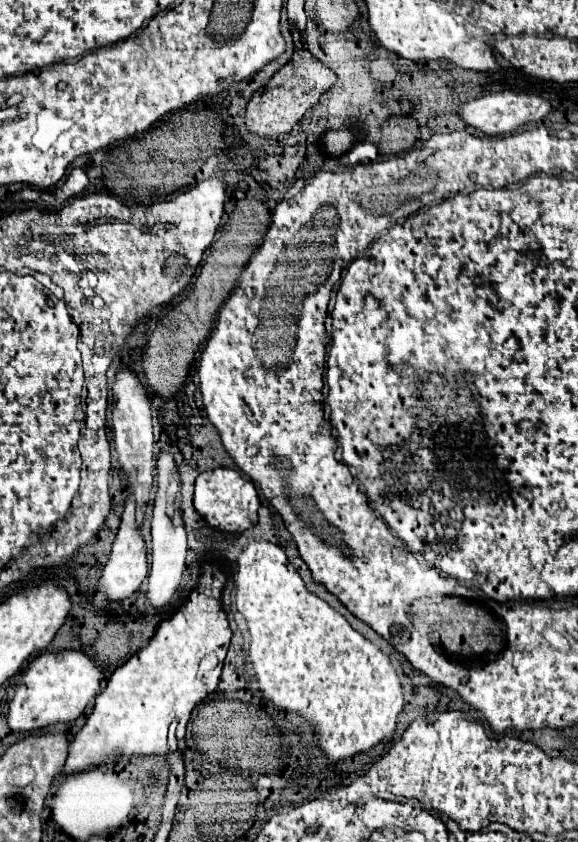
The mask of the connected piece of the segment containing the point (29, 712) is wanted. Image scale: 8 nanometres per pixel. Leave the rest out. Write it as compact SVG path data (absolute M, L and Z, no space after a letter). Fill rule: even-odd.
M81 650L43 652L25 670L15 696L9 702L9 728L13 732L33 732L57 722L77 720L85 706L101 690L101 668Z

